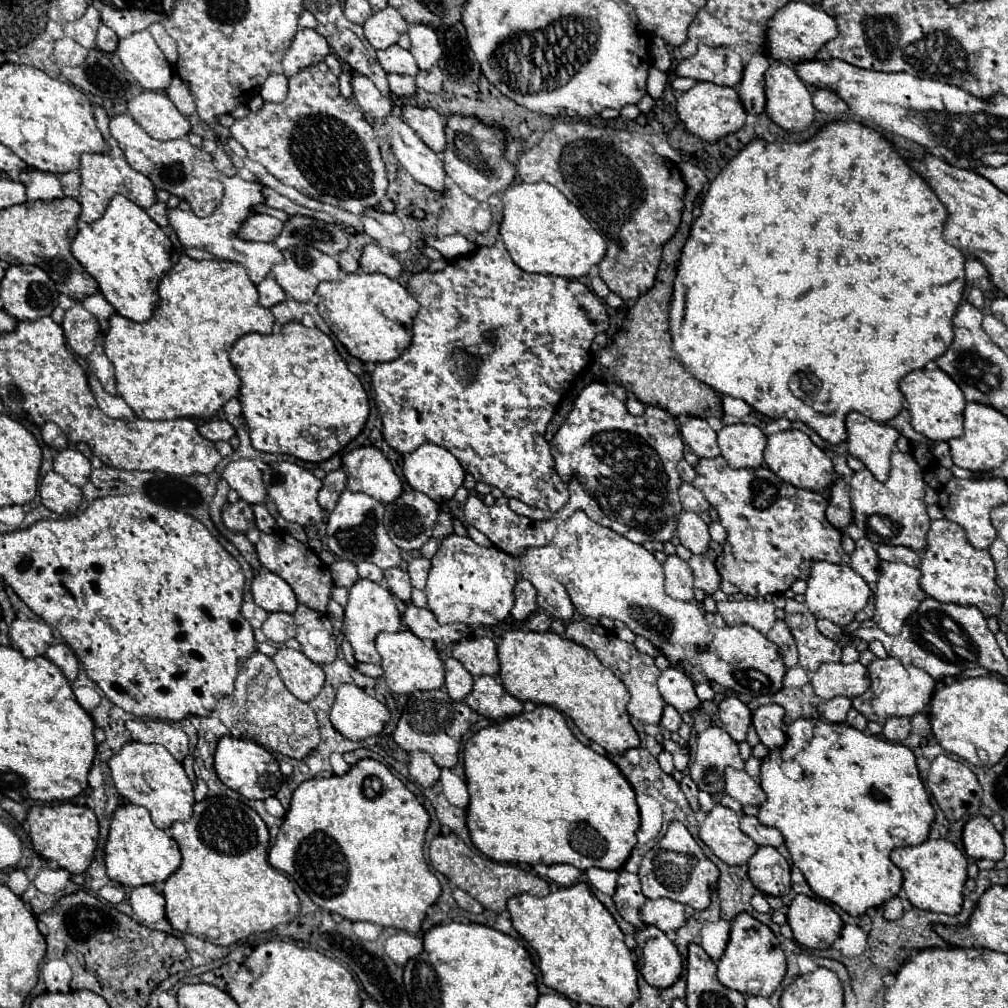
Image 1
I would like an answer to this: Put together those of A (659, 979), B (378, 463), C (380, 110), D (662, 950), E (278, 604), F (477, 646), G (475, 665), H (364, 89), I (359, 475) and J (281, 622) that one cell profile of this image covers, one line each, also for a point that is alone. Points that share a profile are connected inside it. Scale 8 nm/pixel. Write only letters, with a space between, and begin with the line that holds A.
A D
B I
C H
E
F G
J

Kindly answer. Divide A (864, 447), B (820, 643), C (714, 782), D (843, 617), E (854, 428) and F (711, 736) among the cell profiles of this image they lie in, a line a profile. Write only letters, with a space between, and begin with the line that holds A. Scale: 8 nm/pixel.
A E
B
C F
D

